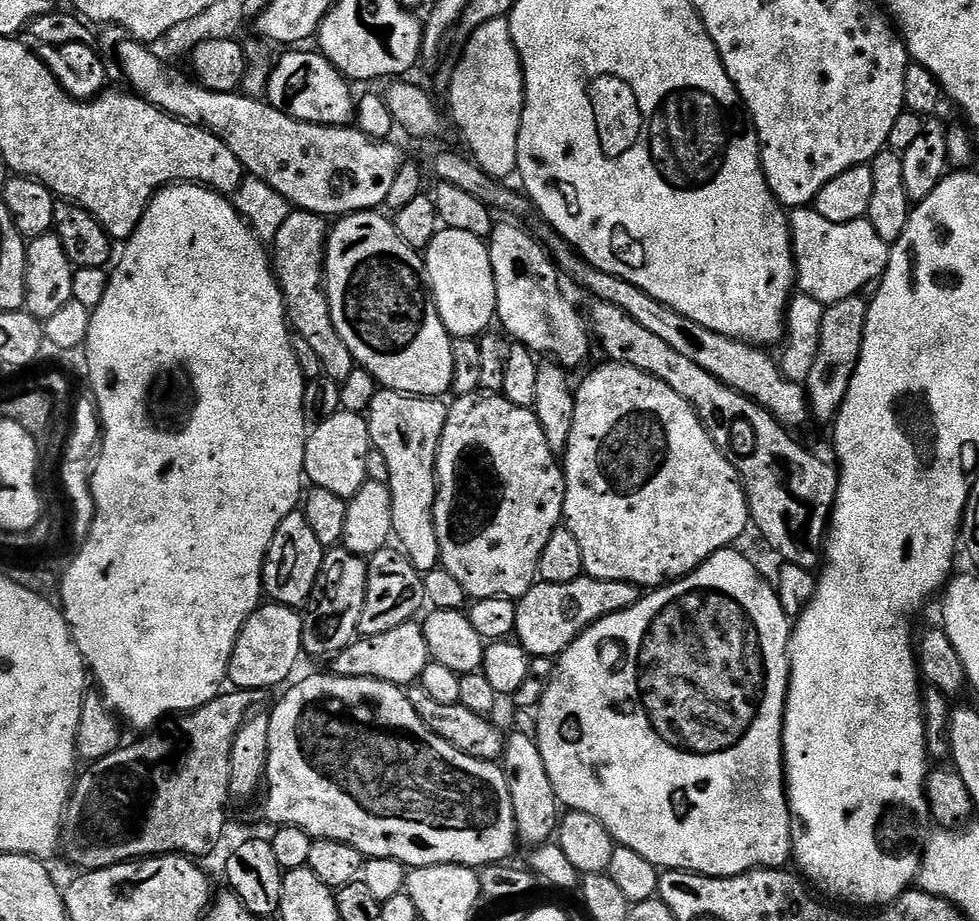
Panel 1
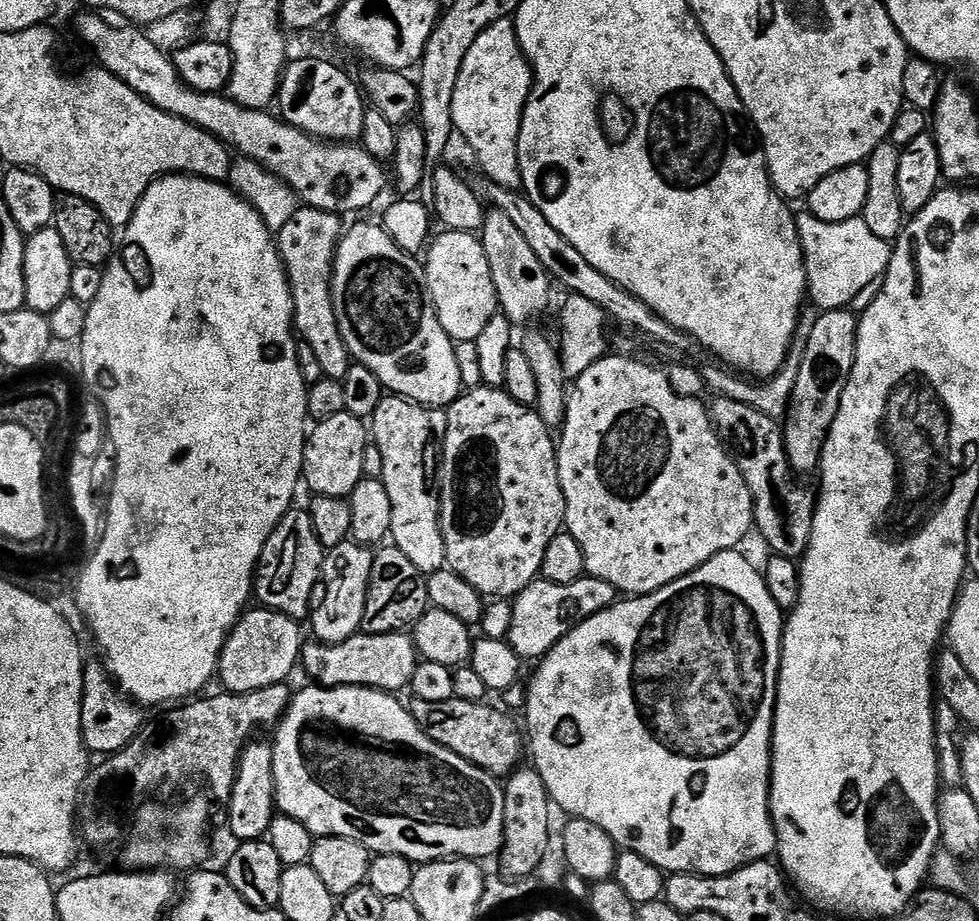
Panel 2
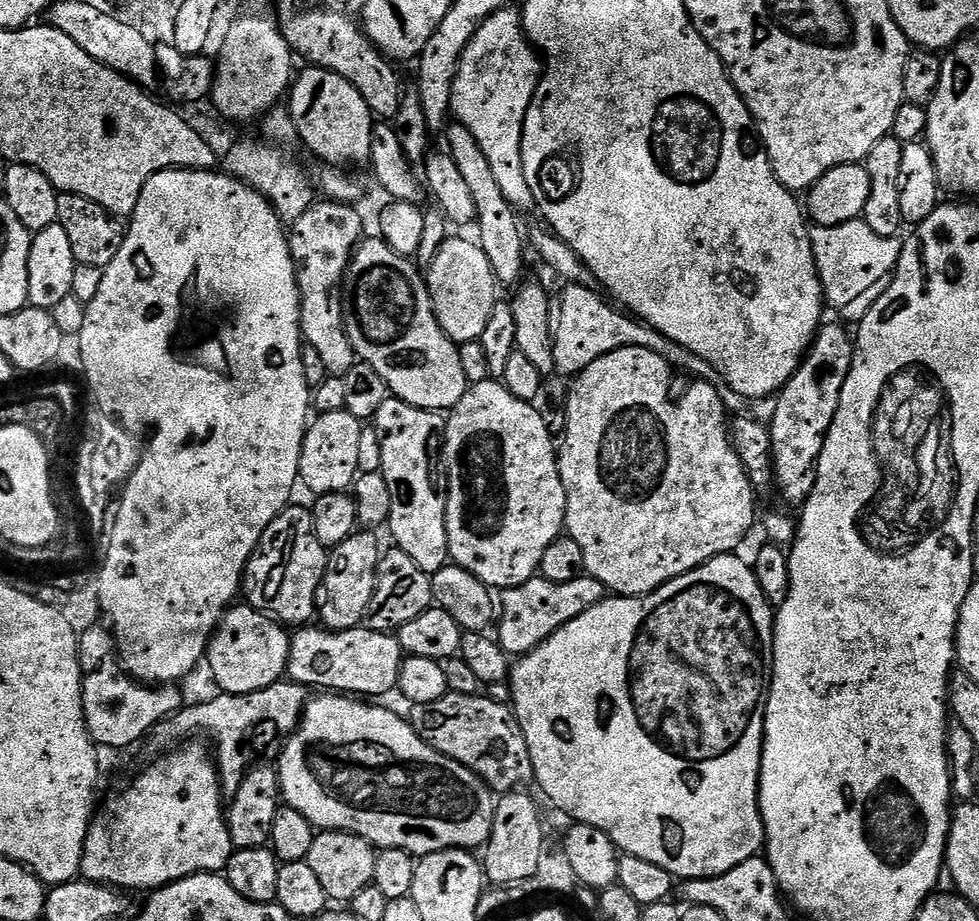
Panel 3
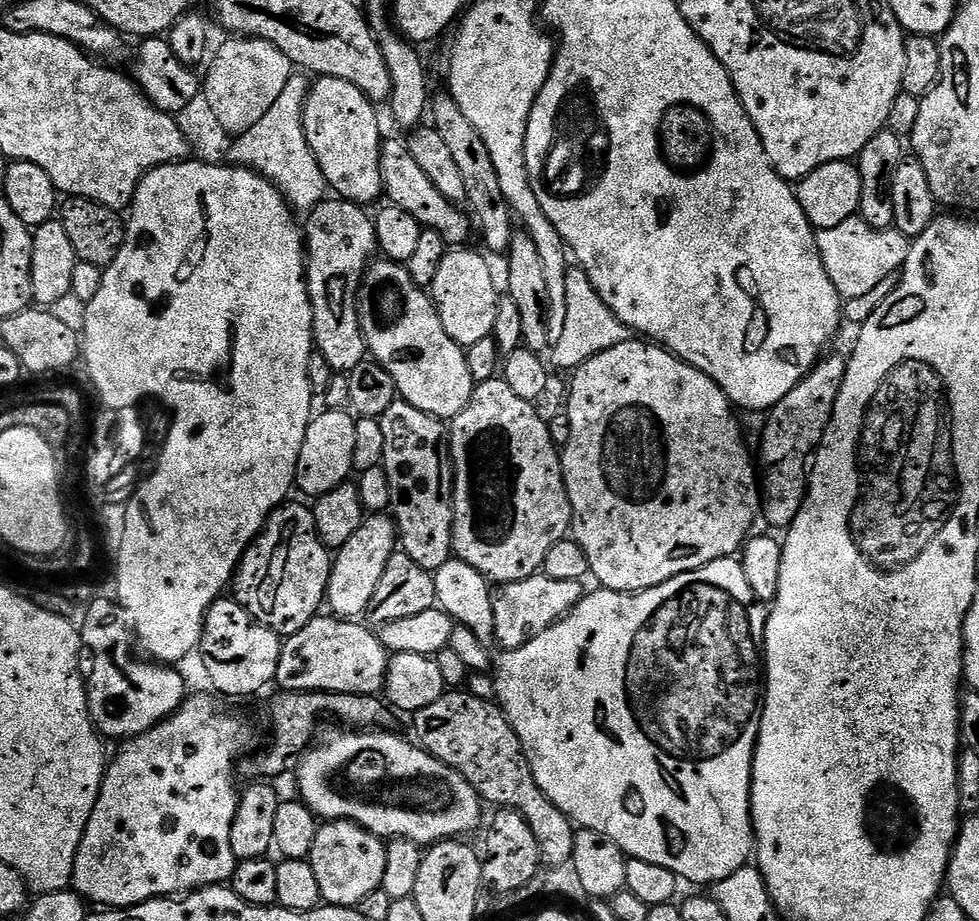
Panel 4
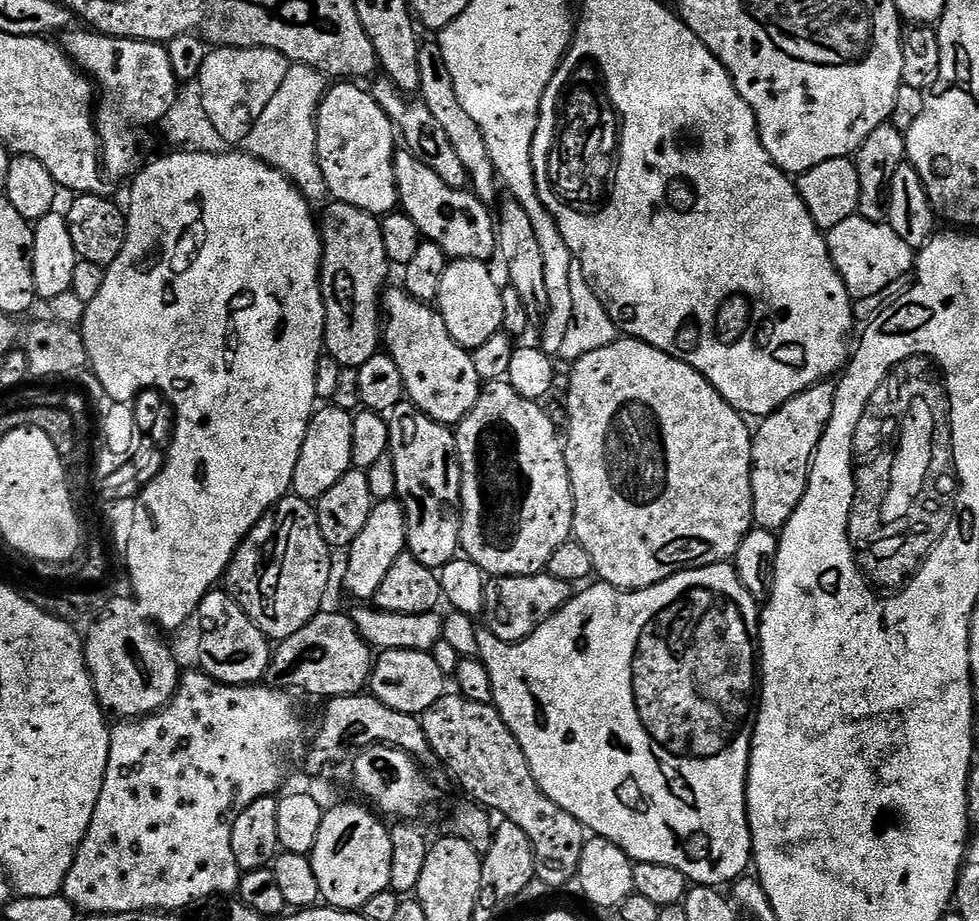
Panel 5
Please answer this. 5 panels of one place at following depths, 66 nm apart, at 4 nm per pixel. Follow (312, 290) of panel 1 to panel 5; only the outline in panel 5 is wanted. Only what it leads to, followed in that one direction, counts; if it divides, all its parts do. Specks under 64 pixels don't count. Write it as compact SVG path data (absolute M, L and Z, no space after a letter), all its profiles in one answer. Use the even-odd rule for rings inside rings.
M339 202L329 203L328 206L329 208L324 212L324 217L321 215L318 220L320 243L322 245L320 253L320 293L324 299L324 346L327 355L333 356L340 363L341 368L357 369L372 361L382 348L382 293L389 283L387 280L390 261L386 254L386 242L382 242L382 226L377 217L371 216L366 210L358 210L358 206L350 206Z

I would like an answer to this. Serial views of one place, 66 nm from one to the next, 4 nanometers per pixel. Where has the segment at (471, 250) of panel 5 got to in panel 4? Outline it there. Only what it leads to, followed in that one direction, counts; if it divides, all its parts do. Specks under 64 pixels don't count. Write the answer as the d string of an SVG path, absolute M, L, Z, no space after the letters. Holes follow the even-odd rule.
M385 139L381 143L380 165L382 166L382 178L384 179L383 195L386 200L388 196L387 203L393 208L406 210L406 214L410 214L419 222L421 229L436 231L448 246L463 245L460 243L471 232L474 232L474 224L469 213L459 203L447 200L439 192L438 186L434 186L434 182L430 182L430 178L426 178L426 174L422 174L422 166L418 166L418 162L414 162L414 158L408 152L408 145L403 139Z

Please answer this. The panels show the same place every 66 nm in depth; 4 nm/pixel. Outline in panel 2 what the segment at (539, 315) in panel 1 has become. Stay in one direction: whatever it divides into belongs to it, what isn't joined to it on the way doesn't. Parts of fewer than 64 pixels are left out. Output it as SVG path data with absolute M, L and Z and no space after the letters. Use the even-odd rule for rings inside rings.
M492 210L484 217L484 227L478 239L484 245L486 262L490 262L499 311L516 326L534 319L539 312L546 311L548 295L554 289L554 284L542 262L538 262L534 250L530 250L522 230L518 230L518 226L514 226L514 222L510 222L506 214Z

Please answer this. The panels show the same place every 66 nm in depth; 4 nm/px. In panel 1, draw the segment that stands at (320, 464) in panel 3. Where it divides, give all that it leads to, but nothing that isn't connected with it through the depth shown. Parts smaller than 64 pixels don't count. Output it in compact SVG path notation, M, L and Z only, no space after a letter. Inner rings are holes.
M340 411L334 418L315 425L309 431L308 441L304 447L304 474L312 488L330 490L350 498L369 480L366 474L366 454L374 451L368 421L359 412Z

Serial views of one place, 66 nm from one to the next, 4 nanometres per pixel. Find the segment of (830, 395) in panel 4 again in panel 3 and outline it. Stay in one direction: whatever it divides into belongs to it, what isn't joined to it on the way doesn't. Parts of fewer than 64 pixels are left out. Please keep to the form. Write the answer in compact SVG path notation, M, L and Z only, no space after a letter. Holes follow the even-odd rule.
M825 323L800 363L800 369L789 378L775 399L776 409L770 425L770 455L775 487L780 487L788 504L803 505L814 490L816 463L822 454L834 414L838 414L838 402L842 398L842 386L846 386L846 378L850 374L853 351L853 333L843 323Z

